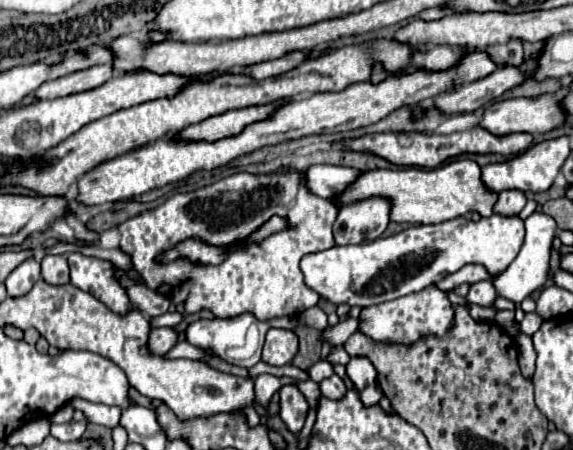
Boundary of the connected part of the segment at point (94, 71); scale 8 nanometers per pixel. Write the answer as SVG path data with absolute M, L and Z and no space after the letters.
M98 65L98 67L84 69L84 71L76 71L76 73L70 73L66 77L42 83L34 91L34 99L58 99L58 97L88 91L88 89L96 89L102 83L106 83L112 75L114 75L112 65Z

